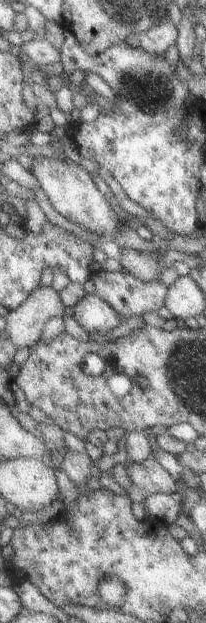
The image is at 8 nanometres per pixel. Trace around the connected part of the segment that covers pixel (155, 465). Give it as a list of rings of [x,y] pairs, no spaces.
[[[155,454],[143,464],[129,459],[125,466],[129,468],[133,483],[147,494],[157,492],[174,494],[177,491],[177,479],[161,465],[161,461],[155,457]]]

